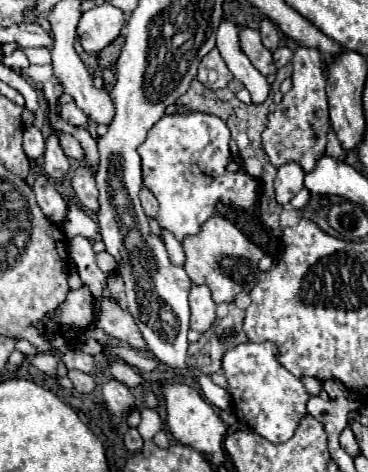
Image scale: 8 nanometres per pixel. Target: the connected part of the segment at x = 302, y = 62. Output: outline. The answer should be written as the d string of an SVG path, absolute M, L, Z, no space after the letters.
M298 47L292 63L292 89L284 93L284 99L268 115L268 123L262 133L262 147L276 169L284 163L300 163L302 171L310 173L316 167L316 159L320 159L320 155L326 155L326 141L330 131L326 105L326 77L322 71L320 53L316 49Z

